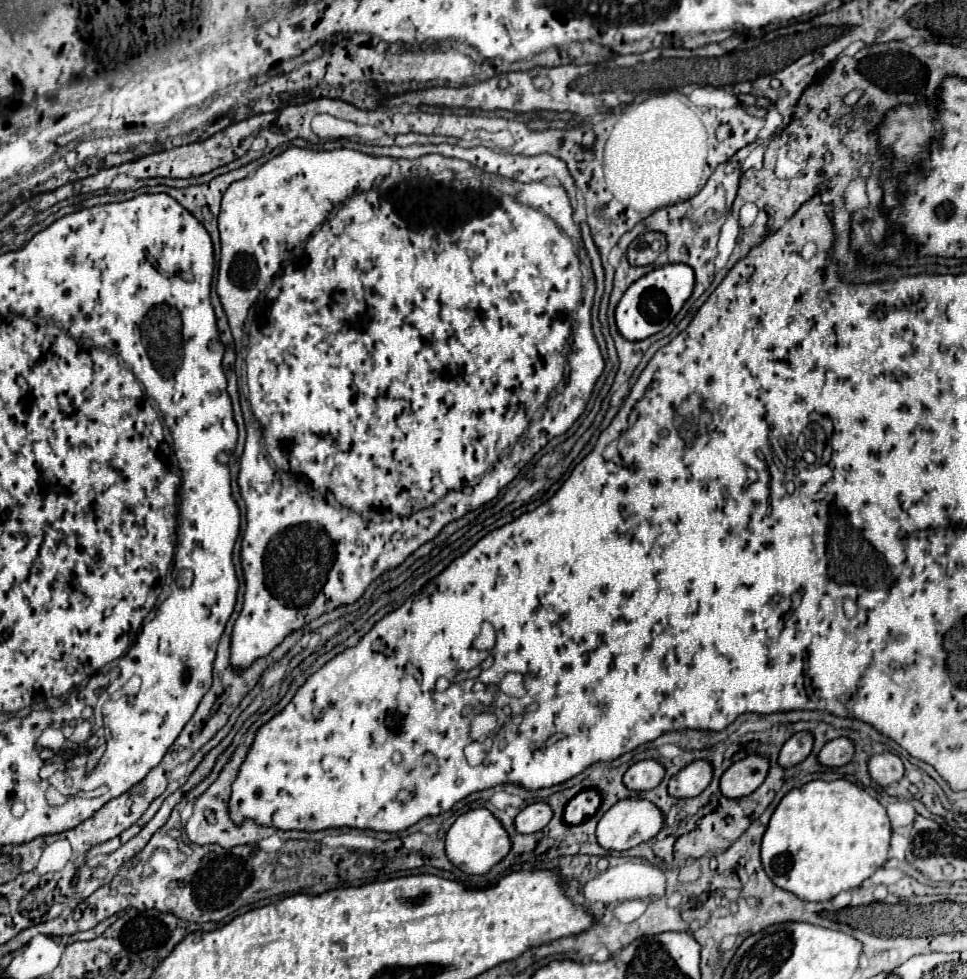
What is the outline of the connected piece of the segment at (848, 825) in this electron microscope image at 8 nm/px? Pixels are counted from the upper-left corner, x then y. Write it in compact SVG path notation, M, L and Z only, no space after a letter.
M810 781L788 791L772 813L762 837L762 867L766 875L780 887L804 901L830 901L840 891L856 889L888 859L890 819L886 809L862 787L846 781Z

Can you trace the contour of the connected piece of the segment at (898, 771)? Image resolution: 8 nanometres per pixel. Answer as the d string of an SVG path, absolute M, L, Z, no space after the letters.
M880 753L880 755L874 755L868 763L868 769L870 769L870 775L872 779L882 785L882 787L888 787L896 781L900 781L904 777L904 765L902 765L902 759L894 753Z

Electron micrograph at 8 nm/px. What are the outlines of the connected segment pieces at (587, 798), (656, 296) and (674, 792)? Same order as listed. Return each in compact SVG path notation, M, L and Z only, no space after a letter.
M584 789L580 791L564 809L564 821L570 825L578 825L586 819L590 819L598 807L600 807L602 799L600 793L596 789Z
M684 263L656 267L654 271L646 273L624 291L616 307L616 327L620 335L628 341L642 341L654 333L660 333L682 309L682 305L692 293L692 287L694 287L694 271Z
M696 759L686 765L668 783L668 793L672 797L696 797L712 781L712 763L706 759Z

